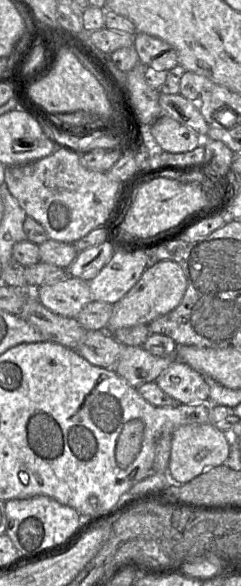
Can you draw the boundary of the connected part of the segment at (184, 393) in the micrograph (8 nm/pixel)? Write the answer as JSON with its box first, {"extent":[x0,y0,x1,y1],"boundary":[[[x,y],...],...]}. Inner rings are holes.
{"extent":[155,360,210,404],"boundary":[[[174,360],[155,383],[178,404],[209,402],[210,390],[204,376],[182,361]]]}

